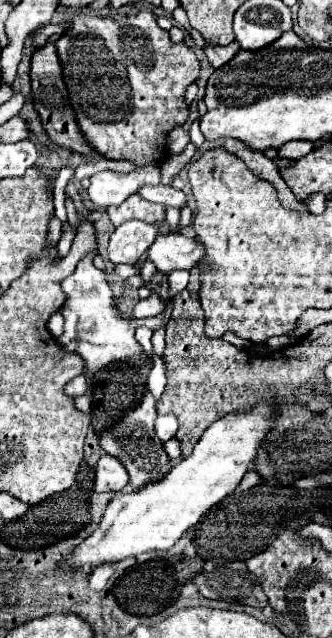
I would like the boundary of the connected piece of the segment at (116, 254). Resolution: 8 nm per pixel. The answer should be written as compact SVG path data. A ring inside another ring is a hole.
M127 221L123 227L115 227L109 241L109 261L119 263L137 263L141 255L151 247L157 237L157 229L149 223Z

